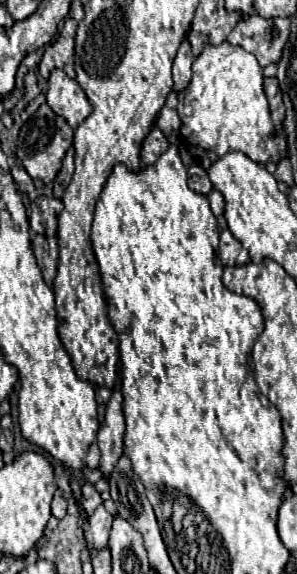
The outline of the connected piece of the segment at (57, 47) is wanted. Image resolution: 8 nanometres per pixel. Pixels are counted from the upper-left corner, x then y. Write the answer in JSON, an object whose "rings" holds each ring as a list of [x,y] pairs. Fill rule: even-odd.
{"rings":[[[67,18],[63,30],[59,32],[59,38],[45,48],[43,58],[39,62],[39,74],[43,78],[49,78],[49,72],[53,68],[61,68],[69,78],[75,78],[75,70],[73,70],[75,30],[77,30],[77,22],[73,18]]]}

